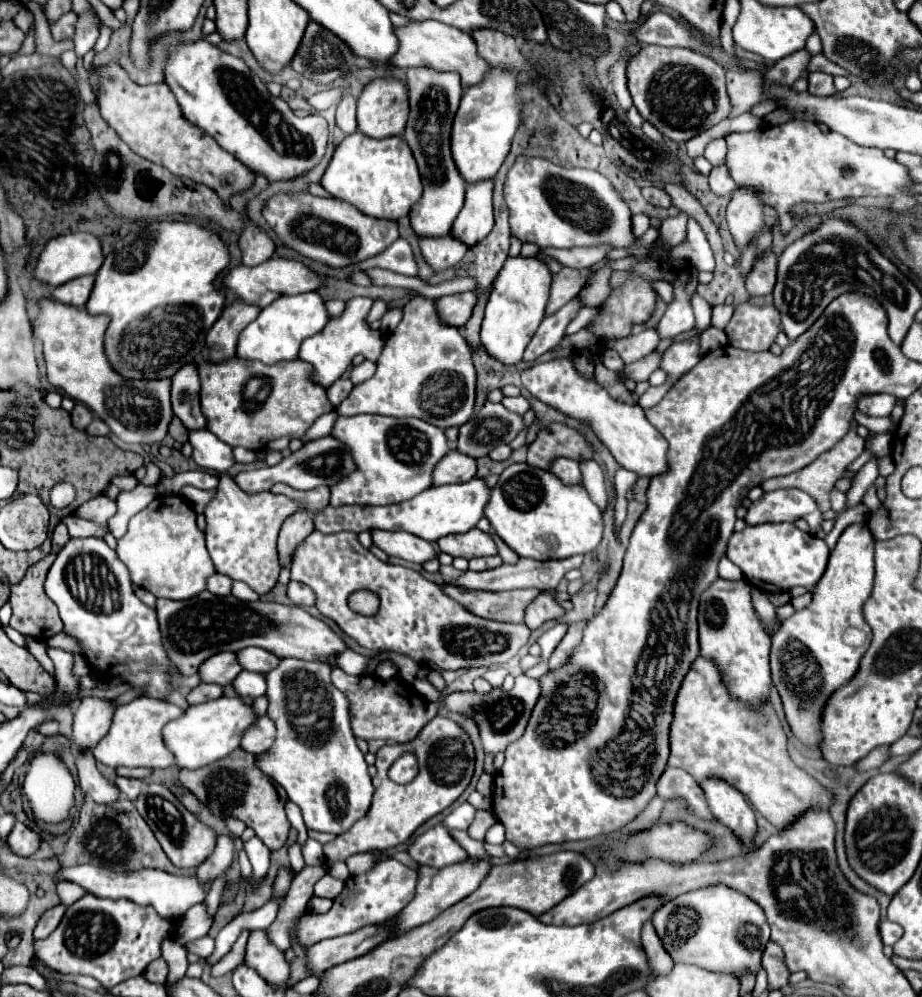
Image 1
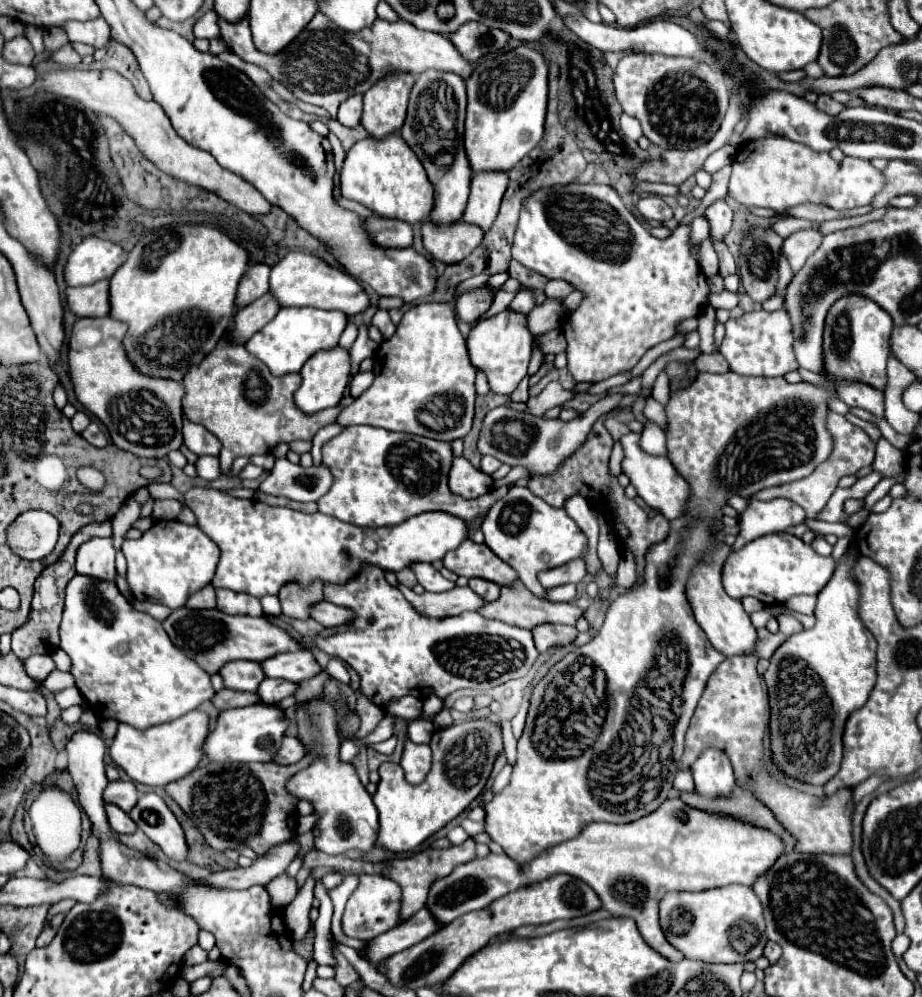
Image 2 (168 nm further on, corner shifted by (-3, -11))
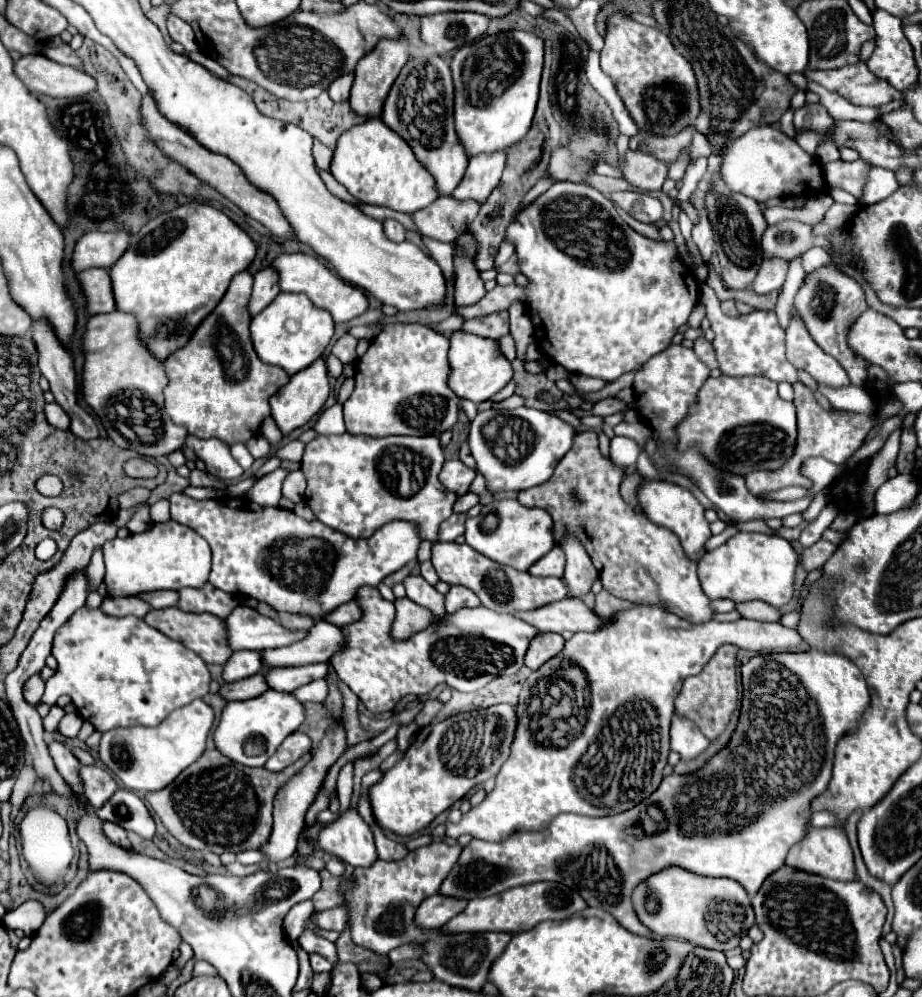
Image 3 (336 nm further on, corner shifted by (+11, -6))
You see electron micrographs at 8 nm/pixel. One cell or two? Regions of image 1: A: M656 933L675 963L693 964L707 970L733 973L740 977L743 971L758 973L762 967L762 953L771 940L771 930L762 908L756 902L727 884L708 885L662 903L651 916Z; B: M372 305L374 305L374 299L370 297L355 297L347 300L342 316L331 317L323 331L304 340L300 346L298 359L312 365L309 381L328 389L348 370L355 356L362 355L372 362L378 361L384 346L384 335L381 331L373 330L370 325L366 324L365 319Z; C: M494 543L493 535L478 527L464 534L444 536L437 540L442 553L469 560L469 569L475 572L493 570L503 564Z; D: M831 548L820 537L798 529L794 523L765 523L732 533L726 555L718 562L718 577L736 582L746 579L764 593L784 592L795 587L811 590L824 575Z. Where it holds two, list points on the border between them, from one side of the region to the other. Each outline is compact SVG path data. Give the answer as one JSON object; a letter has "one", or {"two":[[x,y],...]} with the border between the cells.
{"A":"one","B":"one","C":{"two":[[496,555],[472,557],[469,560]]},"D":{"two":[[726,554],[741,571],[744,578]]}}

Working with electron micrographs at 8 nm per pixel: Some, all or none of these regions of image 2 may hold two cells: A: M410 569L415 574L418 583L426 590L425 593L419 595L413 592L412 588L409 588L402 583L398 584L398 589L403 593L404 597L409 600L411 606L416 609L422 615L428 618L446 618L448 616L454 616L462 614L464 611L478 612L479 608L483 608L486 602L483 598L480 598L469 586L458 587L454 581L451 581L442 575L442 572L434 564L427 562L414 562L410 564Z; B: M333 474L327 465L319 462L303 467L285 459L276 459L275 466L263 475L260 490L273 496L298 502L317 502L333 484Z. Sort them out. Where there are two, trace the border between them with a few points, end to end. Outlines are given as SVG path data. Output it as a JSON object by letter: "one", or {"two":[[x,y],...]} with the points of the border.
{"A":{"two":[[456,586],[449,590],[426,592]]},"B":"one"}

